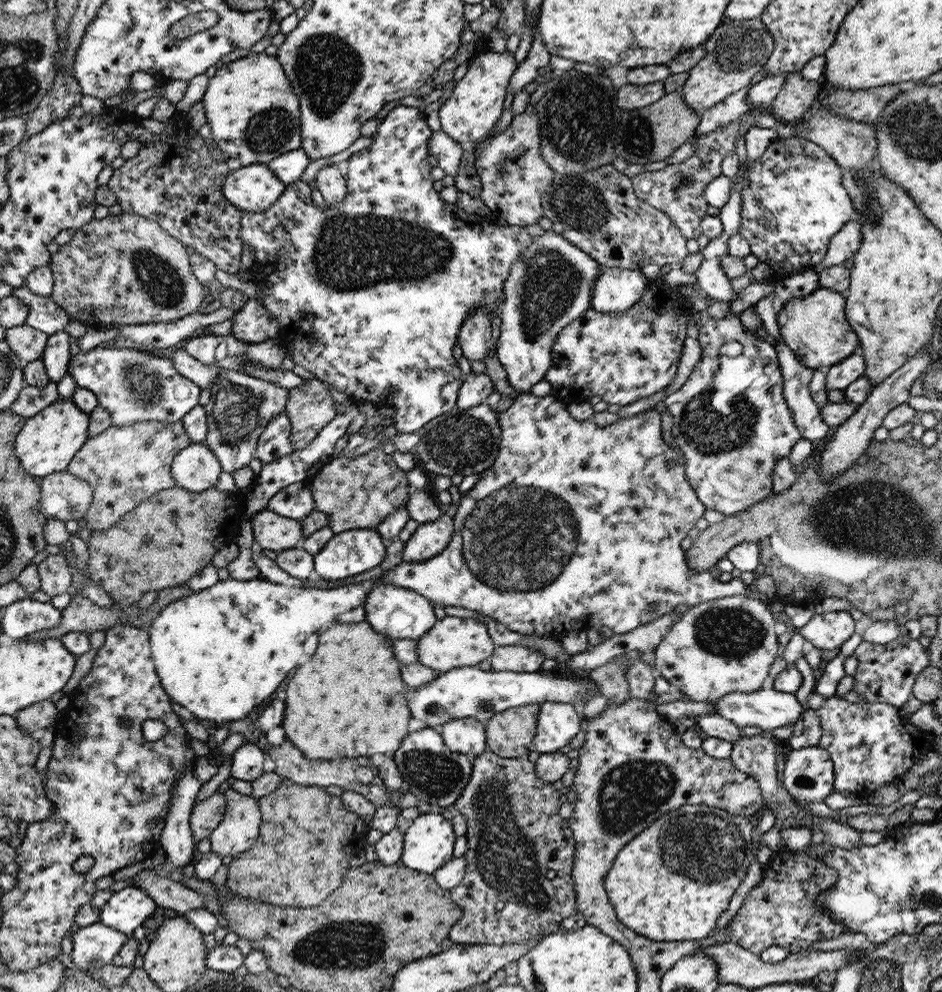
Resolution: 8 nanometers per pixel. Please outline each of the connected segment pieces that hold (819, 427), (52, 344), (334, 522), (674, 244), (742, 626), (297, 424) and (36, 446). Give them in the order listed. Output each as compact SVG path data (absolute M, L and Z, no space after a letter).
M772 340L783 376L782 392L801 438L820 440L833 429L822 420L821 408L812 399L808 385L813 370L804 366L783 340Z
M65 331L49 335L42 361L46 367L46 373L50 381L58 383L68 372L70 364L70 340L71 337Z
M382 445L358 458L334 456L310 479L314 510L328 514L328 526L334 534L352 529L376 529L388 514L407 505L411 484L406 471L398 467L393 455L384 452Z
M613 164L600 166L582 175L566 175L556 173L548 190L541 199L543 216L552 221L552 229L562 238L584 249L594 257L601 266L607 268L622 268L623 270L641 271L649 264L662 267L664 264L680 264L689 254L686 249L687 238L682 236L680 229L664 212L657 210L639 200L632 189L628 176L618 172Z
M726 596L692 606L692 609L678 623L674 623L670 632L663 636L655 648L654 668L660 671L670 685L678 687L696 702L714 702L734 692L757 692L764 686L770 674L770 667L781 649L775 634L775 618L766 602L746 596Z
M304 379L304 383L288 391L287 416L291 424L290 444L292 448L302 450L306 448L322 428L328 426L336 418L336 402L332 400L328 387L320 379Z
M58 399L32 416L17 435L17 456L27 473L45 477L66 471L77 452L89 440L91 417L80 410L71 399Z

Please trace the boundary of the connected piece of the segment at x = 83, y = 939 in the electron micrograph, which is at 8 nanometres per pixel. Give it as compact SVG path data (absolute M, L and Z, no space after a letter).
M100 921L80 927L71 936L72 962L76 969L97 970L113 962L129 936Z

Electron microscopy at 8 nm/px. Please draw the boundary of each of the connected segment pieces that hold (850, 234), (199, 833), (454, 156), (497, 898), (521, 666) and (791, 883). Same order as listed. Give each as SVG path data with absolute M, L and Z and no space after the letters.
M848 221L830 239L826 256L820 261L820 268L843 265L848 258L853 258L862 245L862 226L858 222Z
M218 791L200 803L196 803L190 815L192 836L196 845L206 840L222 820L226 811L226 794Z
M443 131L433 132L429 143L429 154L438 159L438 167L445 171L447 176L455 179L458 175L464 148L461 144L447 136Z
M488 748L480 755L473 757L473 767L470 780L466 783L462 790L460 798L454 802L455 807L463 814L467 820L467 831L464 835L468 837L468 850L464 853L466 859L466 874L462 883L458 884L449 891L451 898L462 909L460 920L450 928L448 937L454 943L472 943L472 944L494 944L502 945L506 943L518 943L526 939L532 939L536 935L548 936L554 931L558 931L562 927L560 923L564 917L576 916L578 908L576 906L576 898L574 893L574 851L575 838L572 829L569 827L568 819L560 817L558 810L560 804L560 792L552 785L552 783L544 782L538 778L534 762L530 762L527 757L519 757L514 759L502 759L500 756L494 755Z
M509 645L497 647L492 654L494 671L541 672L545 655L524 646Z
M790 849L774 852L771 861L764 865L762 882L754 886L742 908L730 920L730 942L756 954L772 945L796 953L812 947L817 940L848 932L848 928L824 914L815 902L821 892L832 887L836 881L838 872L811 857L808 852Z

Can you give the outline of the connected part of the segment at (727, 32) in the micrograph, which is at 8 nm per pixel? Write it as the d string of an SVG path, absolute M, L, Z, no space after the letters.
M760 17L752 20L724 20L703 45L705 55L691 68L688 80L680 91L684 102L696 111L710 108L750 85L752 78L769 61L774 50L774 37Z

